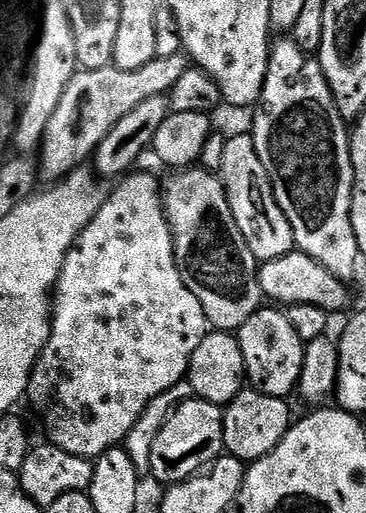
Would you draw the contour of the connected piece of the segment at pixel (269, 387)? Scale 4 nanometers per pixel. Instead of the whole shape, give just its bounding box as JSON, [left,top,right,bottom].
[238,306,305,397]

